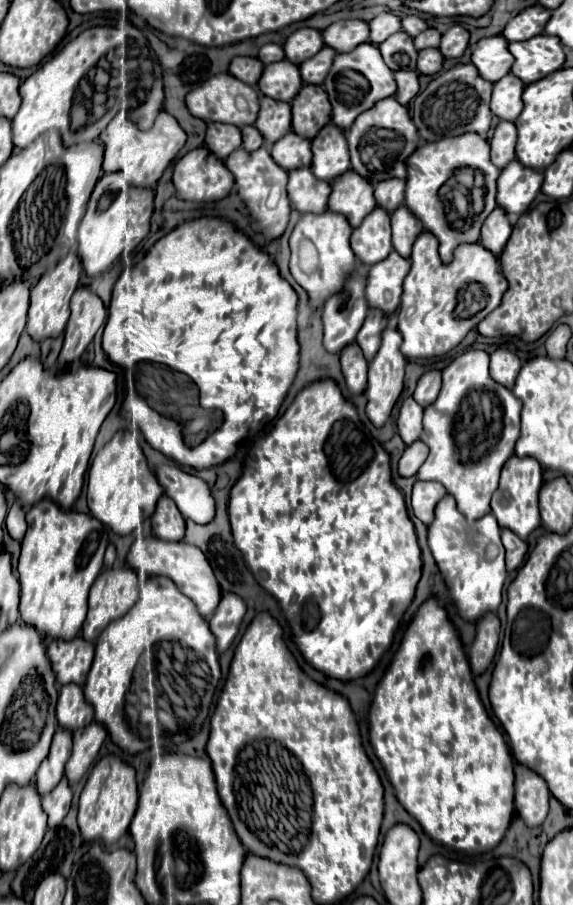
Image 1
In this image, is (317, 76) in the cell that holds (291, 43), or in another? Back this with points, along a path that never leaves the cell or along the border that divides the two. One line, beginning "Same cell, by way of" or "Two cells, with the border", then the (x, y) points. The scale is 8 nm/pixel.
Two cells, with the border (299, 66), (306, 59), (312, 57), (312, 55), (316, 55), (325, 44)

